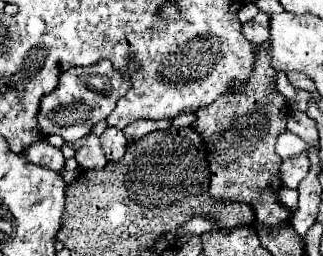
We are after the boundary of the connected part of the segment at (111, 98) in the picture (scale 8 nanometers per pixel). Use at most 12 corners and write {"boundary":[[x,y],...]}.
{"boundary":[[108,59],[46,93],[38,131],[74,143],[130,89]]}

